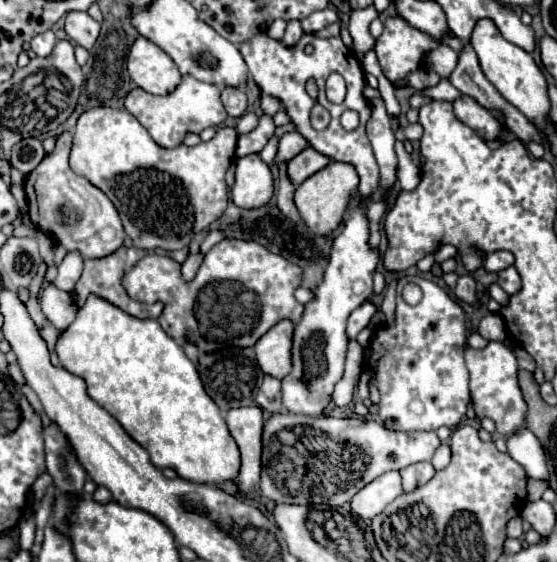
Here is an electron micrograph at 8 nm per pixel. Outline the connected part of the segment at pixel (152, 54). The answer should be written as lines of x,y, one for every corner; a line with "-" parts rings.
138,36
130,48
128,72
136,86
160,96
172,92
182,78
172,58
142,36

